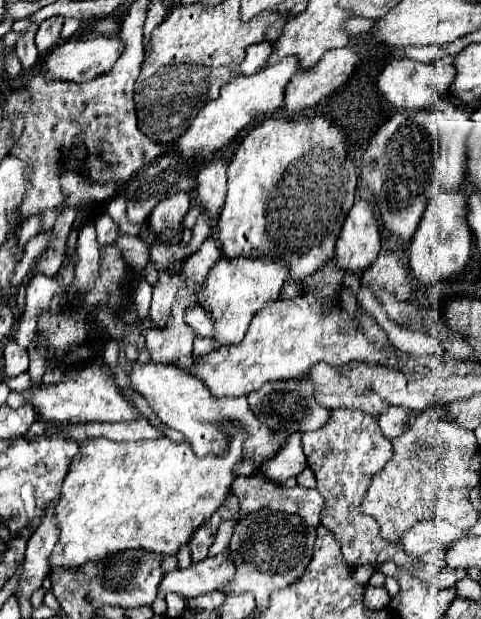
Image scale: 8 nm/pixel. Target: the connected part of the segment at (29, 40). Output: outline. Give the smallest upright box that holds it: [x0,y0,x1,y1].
[16,24,38,68]

